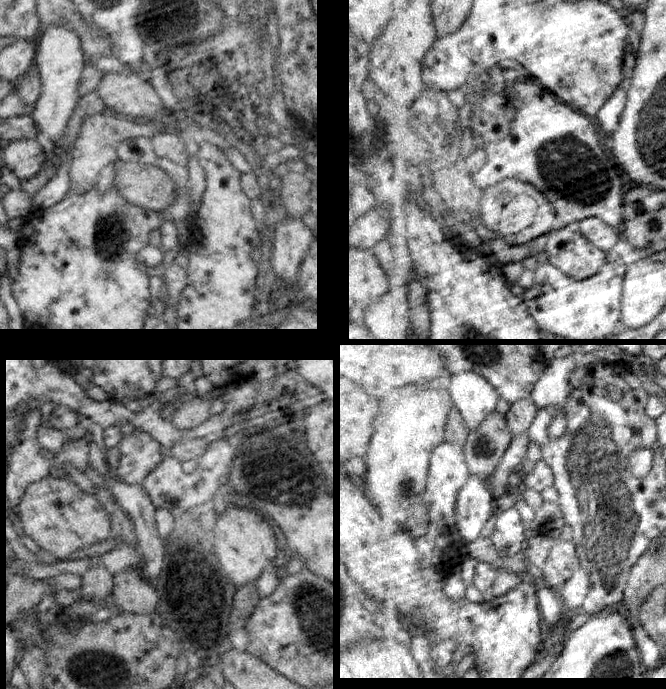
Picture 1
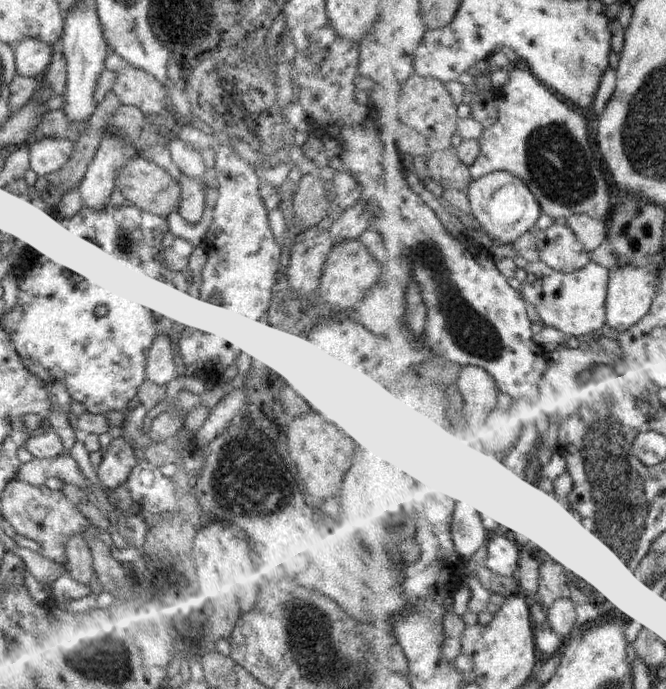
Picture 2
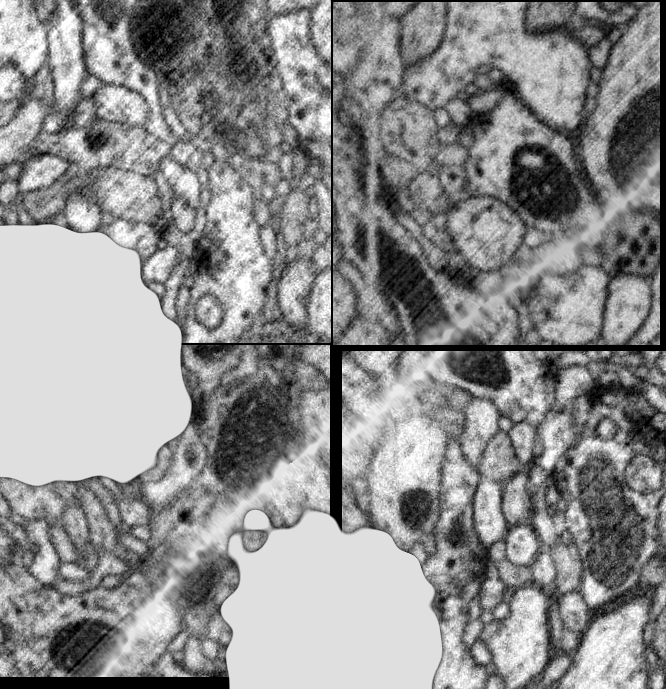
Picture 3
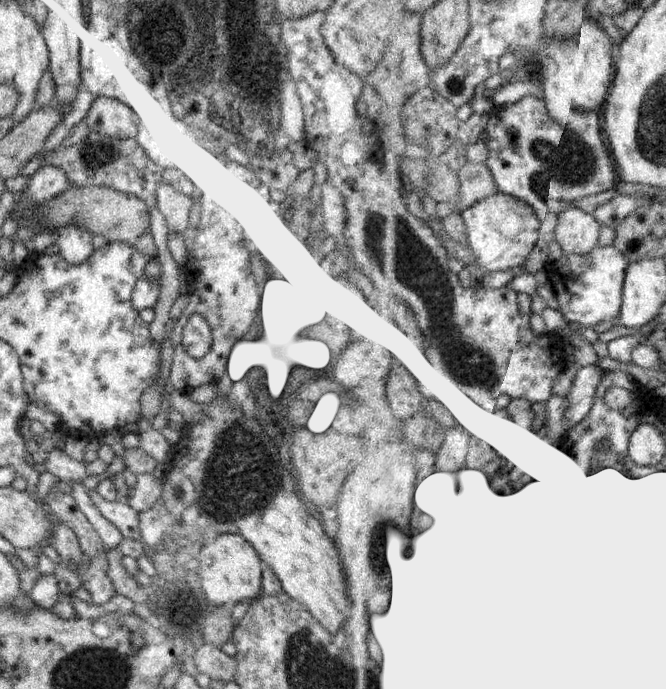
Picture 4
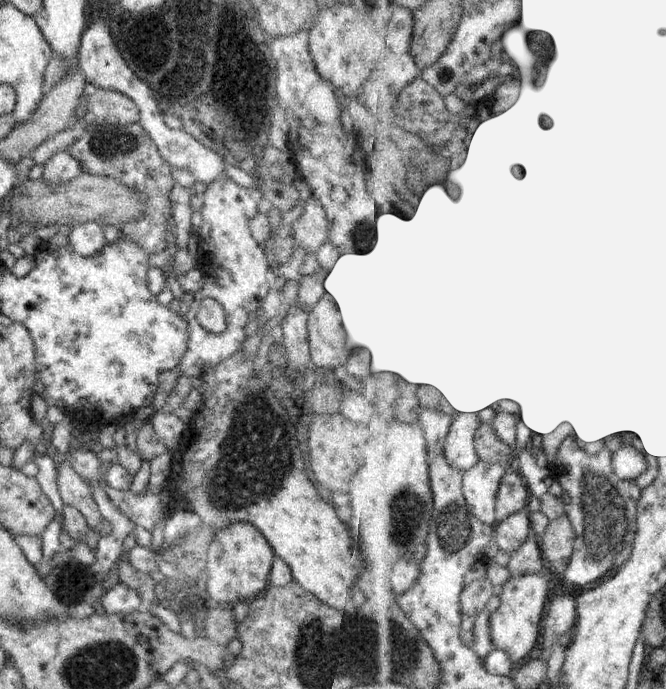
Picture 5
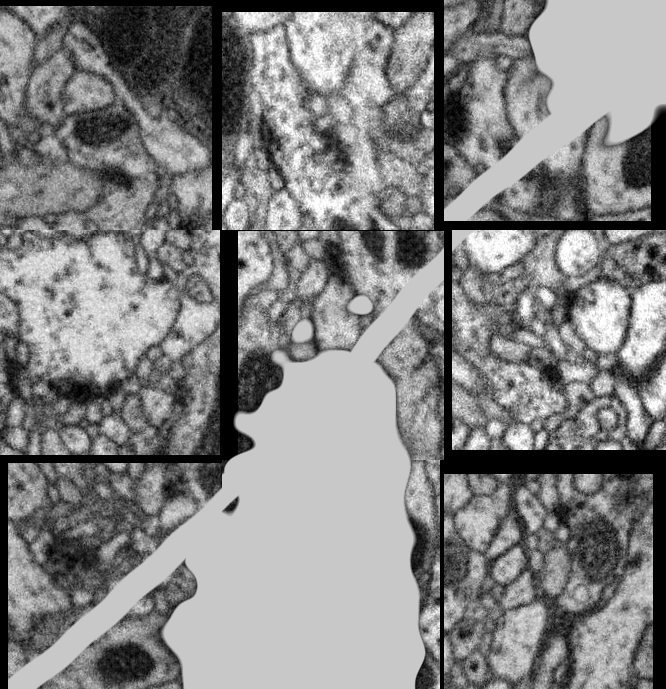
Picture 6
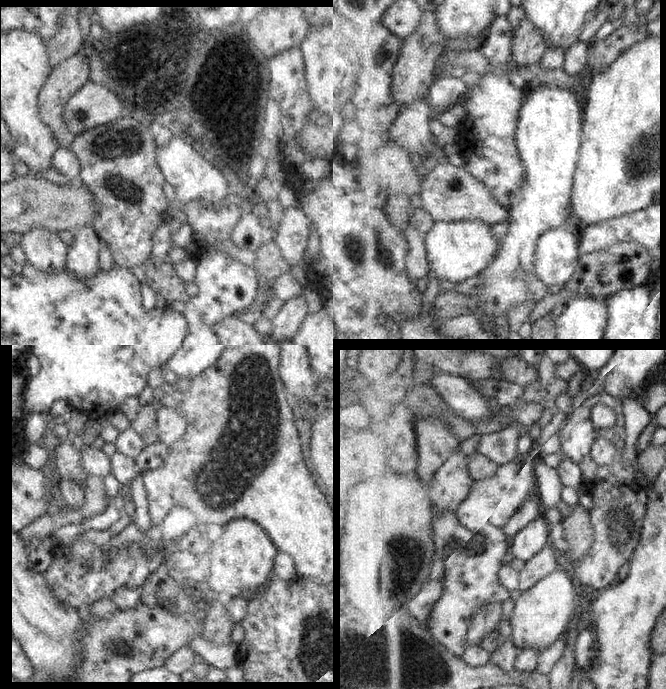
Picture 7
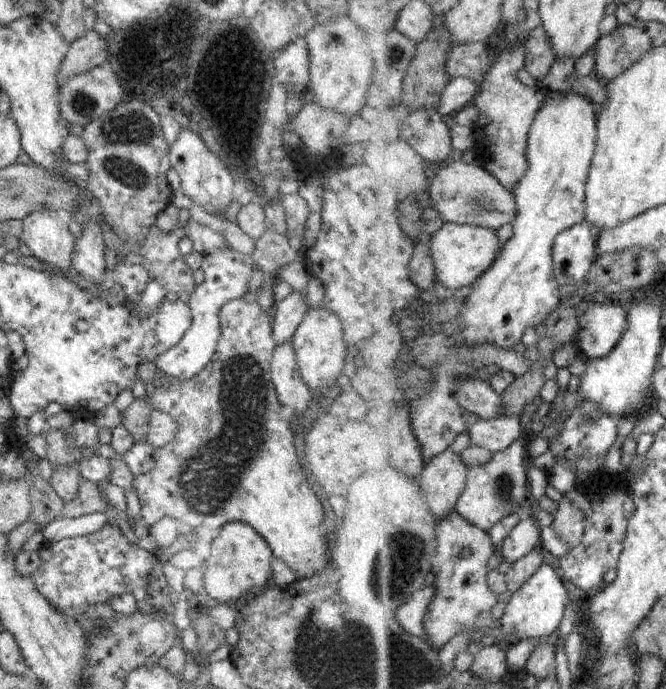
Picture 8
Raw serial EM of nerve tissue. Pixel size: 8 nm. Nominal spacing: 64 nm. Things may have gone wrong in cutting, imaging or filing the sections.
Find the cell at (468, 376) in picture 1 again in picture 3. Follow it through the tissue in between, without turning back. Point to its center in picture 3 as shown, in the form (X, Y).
(484, 417)

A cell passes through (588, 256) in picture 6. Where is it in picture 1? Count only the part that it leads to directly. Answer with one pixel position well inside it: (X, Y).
(575, 254)

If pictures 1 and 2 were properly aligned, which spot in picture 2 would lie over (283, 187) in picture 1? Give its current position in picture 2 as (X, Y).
(302, 191)

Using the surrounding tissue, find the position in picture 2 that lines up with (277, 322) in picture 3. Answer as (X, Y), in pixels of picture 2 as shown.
(286, 308)

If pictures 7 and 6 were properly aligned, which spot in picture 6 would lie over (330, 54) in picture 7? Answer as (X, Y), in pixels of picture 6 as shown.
(314, 38)

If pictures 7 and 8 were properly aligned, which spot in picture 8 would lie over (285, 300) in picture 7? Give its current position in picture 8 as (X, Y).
(291, 286)

